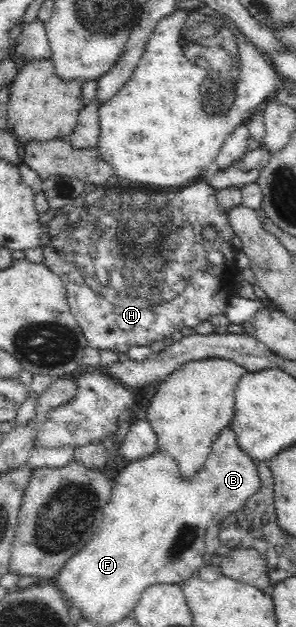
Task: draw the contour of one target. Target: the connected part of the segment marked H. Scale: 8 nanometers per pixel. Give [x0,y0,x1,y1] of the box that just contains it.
[43,182,240,354]

